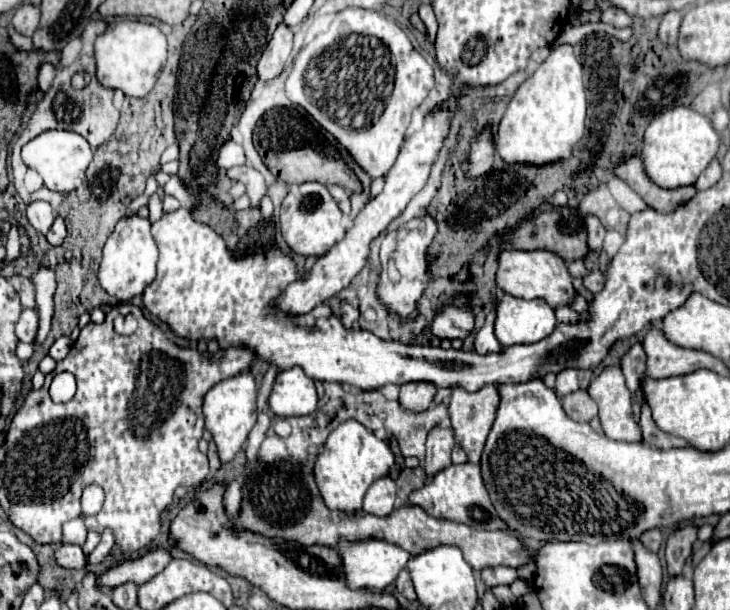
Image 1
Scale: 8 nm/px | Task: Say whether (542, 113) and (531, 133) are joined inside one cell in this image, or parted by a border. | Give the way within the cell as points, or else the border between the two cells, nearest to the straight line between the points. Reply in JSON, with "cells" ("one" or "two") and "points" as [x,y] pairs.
{"cells":"one","points":[[527,131]]}

